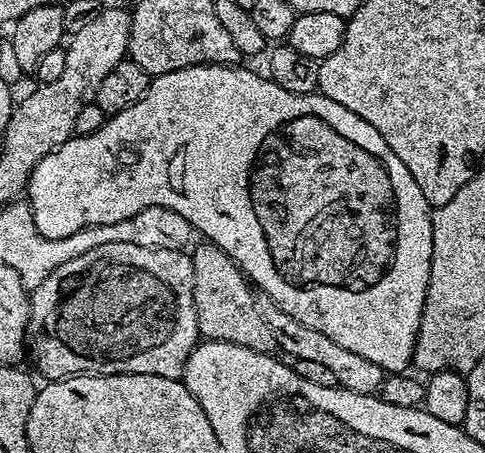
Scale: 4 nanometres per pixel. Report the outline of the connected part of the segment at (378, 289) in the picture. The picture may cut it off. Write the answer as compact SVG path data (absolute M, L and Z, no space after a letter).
M190 66L152 77L151 85L141 100L120 114L110 115L103 126L92 134L73 136L55 150L50 150L36 163L25 187L25 198L37 232L46 238L64 238L73 236L73 232L81 232L87 226L130 222L137 212L150 206L173 208L173 212L181 212L181 216L185 216L185 220L189 220L191 227L198 233L200 230L206 241L221 247L243 274L256 287L259 285L270 301L289 312L293 320L309 324L309 328L329 336L329 340L341 344L341 348L349 348L349 352L371 360L385 372L406 371L406 366L410 367L415 357L415 341L429 288L433 256L433 232L430 230L433 207L427 203L425 196L421 196L421 188L417 188L417 180L409 176L409 168L397 160L397 152L393 152L389 144L385 144L381 132L377 132L373 124L361 120L357 112L341 108L337 100L329 100L318 92L285 92L285 88L272 82L270 77L243 69L232 66Z

